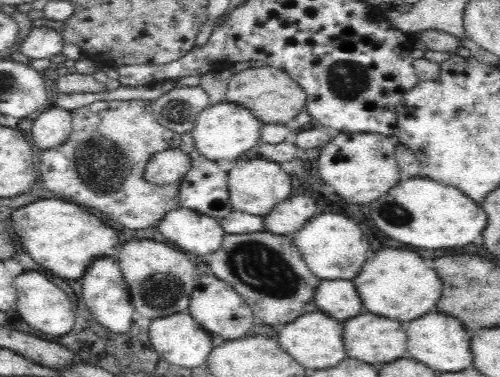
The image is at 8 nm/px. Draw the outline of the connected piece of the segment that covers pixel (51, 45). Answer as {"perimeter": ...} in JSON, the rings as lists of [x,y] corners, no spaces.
{"perimeter":[[[46,26],[33,27],[24,41],[17,48],[24,59],[50,59],[56,53],[60,53],[64,47],[62,36],[58,30]]]}

